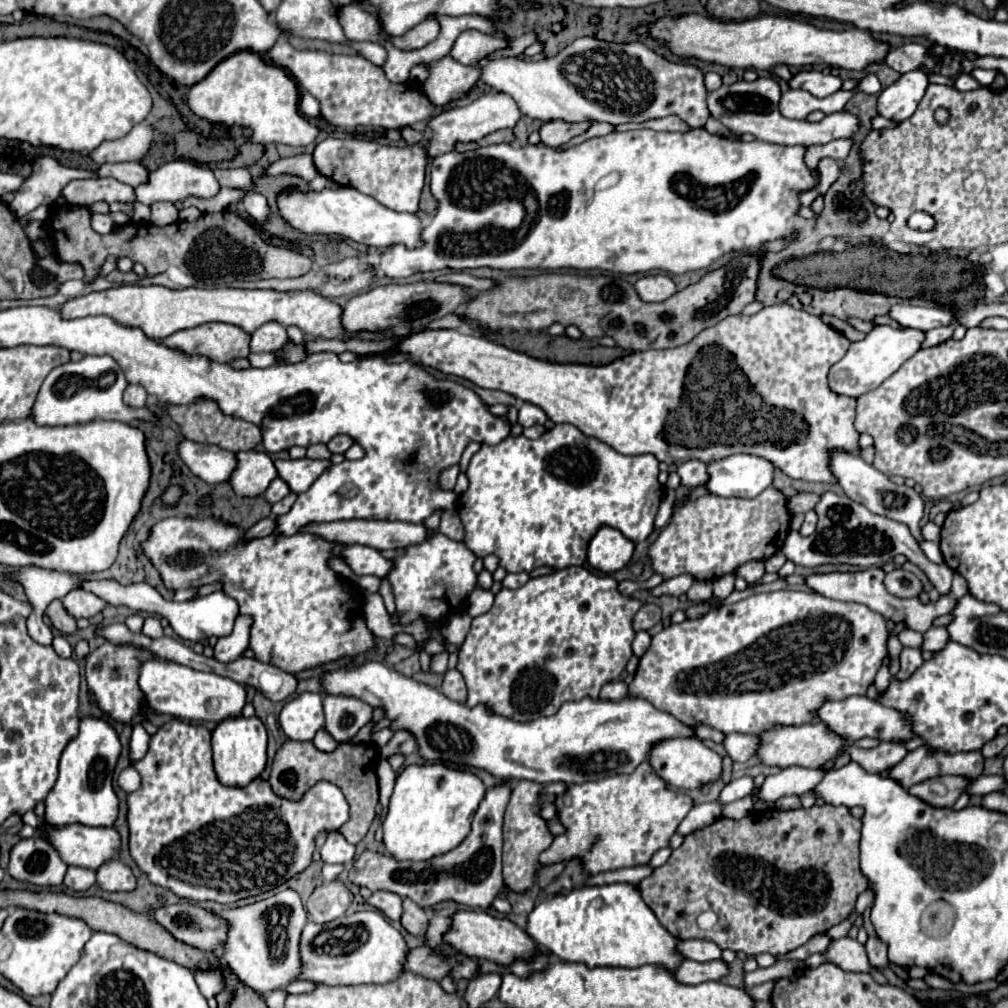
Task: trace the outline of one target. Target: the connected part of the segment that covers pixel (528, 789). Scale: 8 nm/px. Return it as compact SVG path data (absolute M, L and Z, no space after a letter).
M519 780L513 786L511 792L511 800L505 812L505 822L503 822L503 880L505 884L515 890L515 892L523 892L533 884L535 872L541 868L539 864L539 854L549 848L553 834L547 828L547 822L543 818L539 818L537 810L537 792L541 790L541 784L529 784L527 780Z

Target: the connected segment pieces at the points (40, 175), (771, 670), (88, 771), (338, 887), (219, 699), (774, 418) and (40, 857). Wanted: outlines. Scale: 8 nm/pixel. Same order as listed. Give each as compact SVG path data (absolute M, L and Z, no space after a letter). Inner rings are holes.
M49 156L39 158L33 164L33 174L15 192L15 198L9 204L9 208L13 214L17 214L17 218L21 218L41 204L51 206L61 194L65 184L69 184L71 180L83 180L83 178L89 178L87 170L65 168Z
M777 590L767 594L751 594L745 600L739 600L735 604L725 604L719 610L707 612L703 618L697 620L685 620L681 624L671 624L659 634L651 638L649 650L641 656L639 668L635 672L633 682L629 684L629 692L633 696L641 696L649 700L657 710L663 710L671 716L675 716L679 722L691 726L691 724L707 724L723 734L739 732L739 734L759 734L765 728L771 728L773 724L807 724L817 722L813 720L813 708L819 708L825 700L845 700L855 694L865 694L867 686L875 680L875 674L881 666L881 660L887 656L887 626L883 616L877 616L877 612L869 610L865 604L855 602L839 602L825 598L817 592L797 592L797 590Z
M95 716L81 718L79 734L65 746L59 762L57 782L45 798L45 820L49 820L49 824L111 826L119 810L119 800L111 786L111 774L115 770L119 754L119 734L107 720Z
M333 880L315 888L315 892L305 902L305 910L315 924L327 924L343 916L351 902L353 894L339 880Z
M149 658L141 662L137 682L139 682L141 692L145 694L147 704L153 706L155 712L169 714L181 720L185 718L185 720L195 720L195 722L205 722L205 720L221 722L223 718L237 716L245 706L245 686L233 680L225 680L223 676L193 670L189 666L183 666L171 660Z
M767 306L753 316L727 316L681 348L635 352L601 368L533 360L527 354L513 352L487 338L465 336L457 330L413 332L401 340L397 350L419 358L423 366L433 366L445 374L467 378L481 388L501 390L519 400L537 404L553 422L573 424L587 436L599 438L621 454L653 454L659 462L681 464L693 458L713 462L743 452L769 460L791 478L835 482L833 476L829 476L829 448L859 450L859 434L853 428L855 400L837 396L829 392L827 386L829 368L843 358L843 350L847 350L849 344L843 334L831 330L819 316L811 316L793 306ZM717 348L731 356L735 368L729 364L729 356L717 356ZM761 402L769 406L769 414L761 412Z
M31 836L19 840L11 848L7 870L15 880L37 886L61 886L67 864L49 842L39 836Z

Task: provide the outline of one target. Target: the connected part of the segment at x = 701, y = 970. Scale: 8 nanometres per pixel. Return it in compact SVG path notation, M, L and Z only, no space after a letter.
M683 960L681 966L673 972L675 980L681 984L701 984L707 980L719 980L725 974L727 974L727 966L723 960L715 960L715 962Z

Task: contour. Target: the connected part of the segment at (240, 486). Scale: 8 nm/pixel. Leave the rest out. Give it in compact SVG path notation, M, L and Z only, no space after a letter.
M237 452L235 458L237 466L229 478L229 484L239 496L261 496L271 480L277 478L273 460L265 452Z

